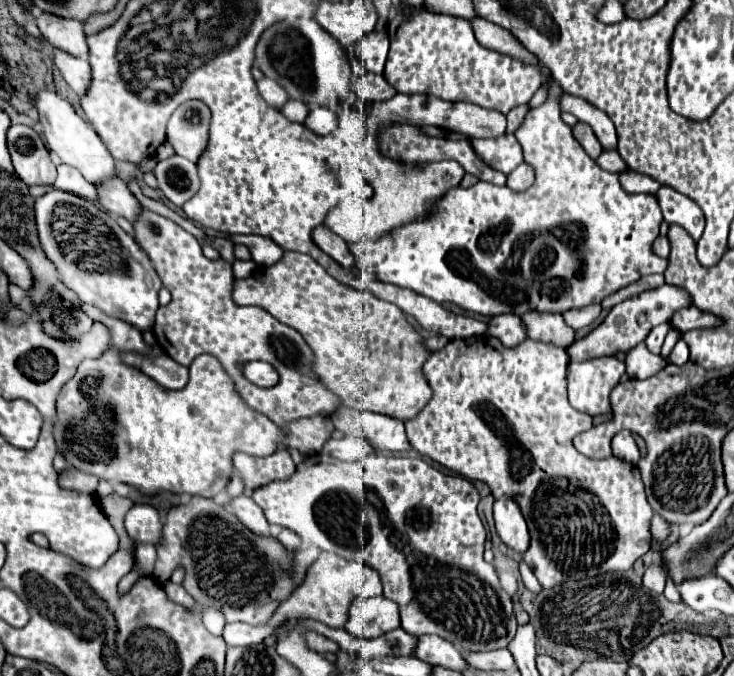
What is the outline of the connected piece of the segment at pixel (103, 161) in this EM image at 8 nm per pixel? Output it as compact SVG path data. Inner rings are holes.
M38 91L34 95L34 107L38 111L38 121L42 123L42 133L46 137L48 149L50 151L54 149L54 153L60 157L62 163L76 167L84 175L84 179L90 181L92 185L114 177L116 161L112 159L108 149L104 147L98 133L92 129L92 125L88 121L80 119L76 115L74 107L66 99L62 99L54 91Z

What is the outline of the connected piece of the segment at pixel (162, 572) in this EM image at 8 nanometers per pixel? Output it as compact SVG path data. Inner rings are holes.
M192 497L188 505L172 507L166 515L164 523L164 535L162 541L156 545L158 559L154 565L154 577L164 585L170 581L170 575L174 569L182 567L186 571L184 575L184 589L196 597L194 601L204 605L204 607L216 607L224 613L226 623L232 621L244 621L250 625L262 625L268 623L276 611L276 607L288 599L294 591L294 583L290 577L290 567L294 555L288 553L278 539L274 537L258 537L252 531L248 531L230 511L224 507L216 505L214 499L204 499L204 497Z

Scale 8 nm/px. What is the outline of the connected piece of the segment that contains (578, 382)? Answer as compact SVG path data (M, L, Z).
M596 357L588 361L570 361L568 397L570 403L588 415L610 413L610 391L624 373L624 363L616 357Z

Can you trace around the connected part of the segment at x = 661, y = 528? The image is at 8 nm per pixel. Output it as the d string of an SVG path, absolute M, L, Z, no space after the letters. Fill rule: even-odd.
M656 513L656 515L652 517L652 527L650 527L650 531L652 531L652 539L658 541L658 543L662 543L662 541L666 541L668 535L670 535L670 523Z

